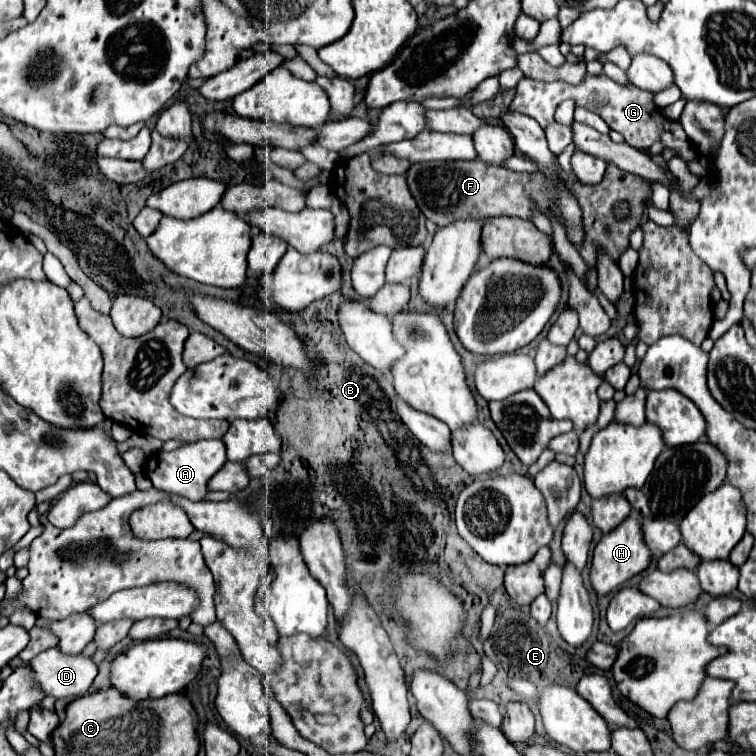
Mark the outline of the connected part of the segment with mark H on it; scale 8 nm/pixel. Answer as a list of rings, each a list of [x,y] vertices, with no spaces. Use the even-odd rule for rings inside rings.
[[[629,515],[613,531],[605,533],[601,537],[601,541],[595,545],[593,567],[591,567],[591,583],[597,591],[597,595],[605,595],[605,593],[617,589],[617,585],[625,583],[633,575],[639,575],[641,571],[645,571],[649,567],[649,563],[651,563],[651,551],[647,549],[645,541],[643,541],[641,521],[635,519],[633,515]]]

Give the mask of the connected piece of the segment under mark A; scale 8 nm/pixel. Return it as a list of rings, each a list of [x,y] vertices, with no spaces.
[[[205,439],[197,443],[183,445],[175,451],[159,451],[149,457],[147,461],[147,475],[153,481],[153,487],[171,495],[185,497],[189,501],[205,501],[209,493],[209,481],[211,477],[225,465],[225,445],[219,439]]]

